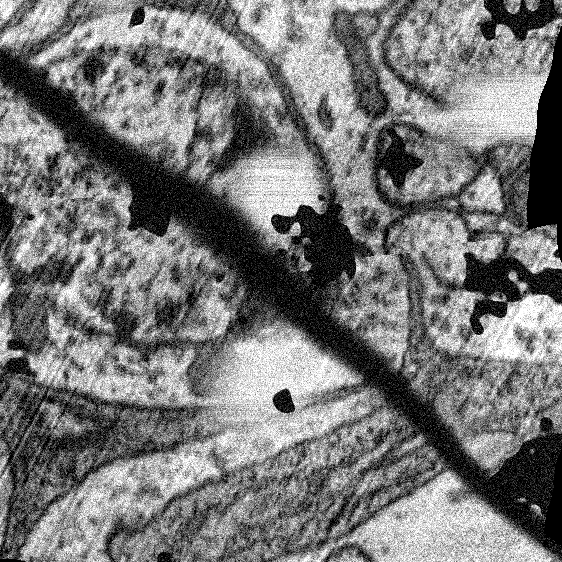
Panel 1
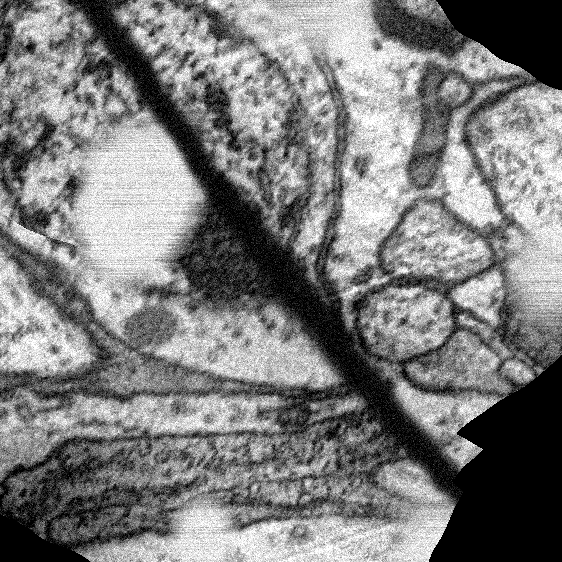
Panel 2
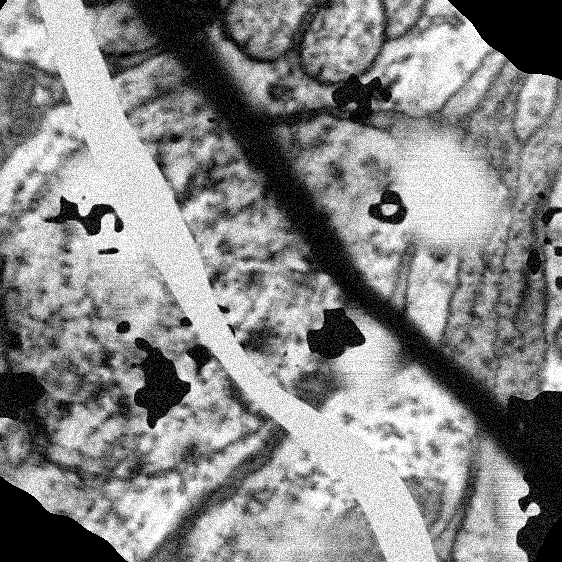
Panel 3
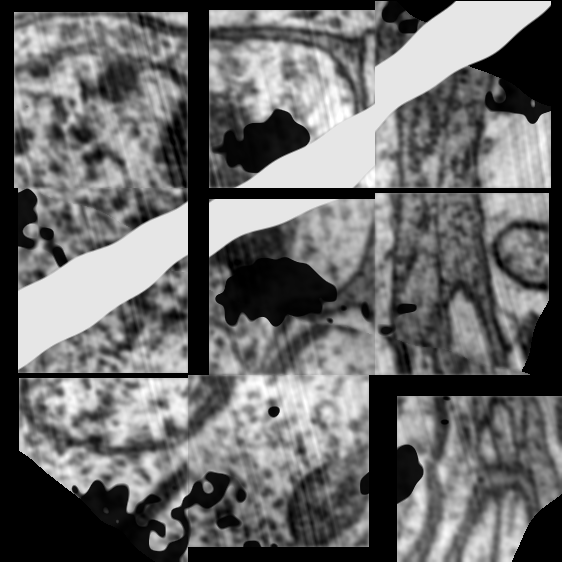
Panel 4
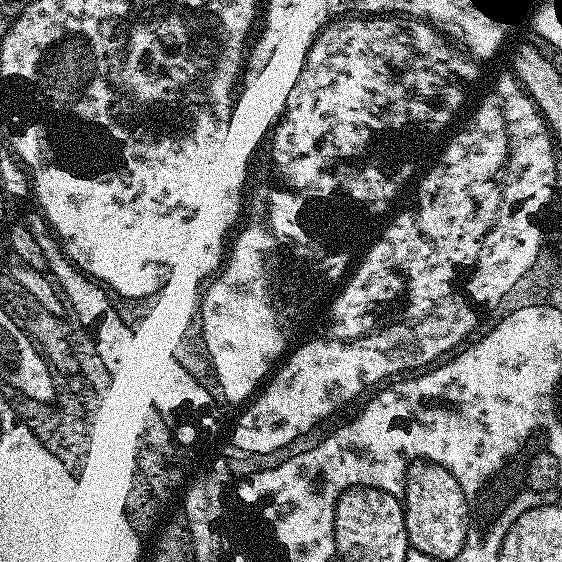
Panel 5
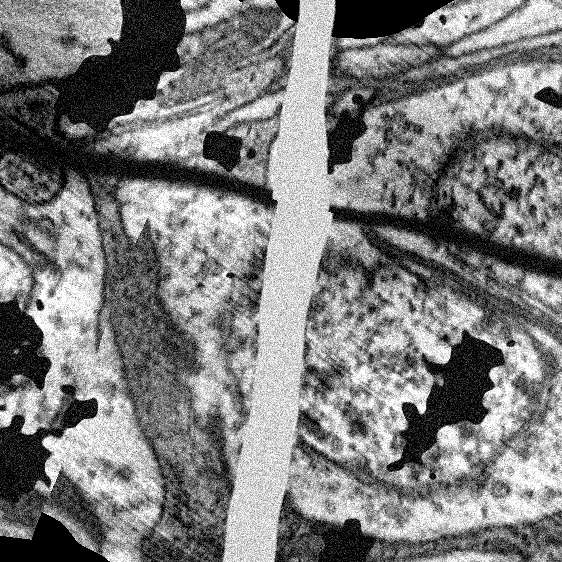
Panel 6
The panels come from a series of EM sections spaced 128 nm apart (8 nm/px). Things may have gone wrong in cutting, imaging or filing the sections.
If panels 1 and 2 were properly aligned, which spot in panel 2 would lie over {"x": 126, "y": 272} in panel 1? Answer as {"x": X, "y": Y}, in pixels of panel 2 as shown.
{"x": 71, "y": 197}

